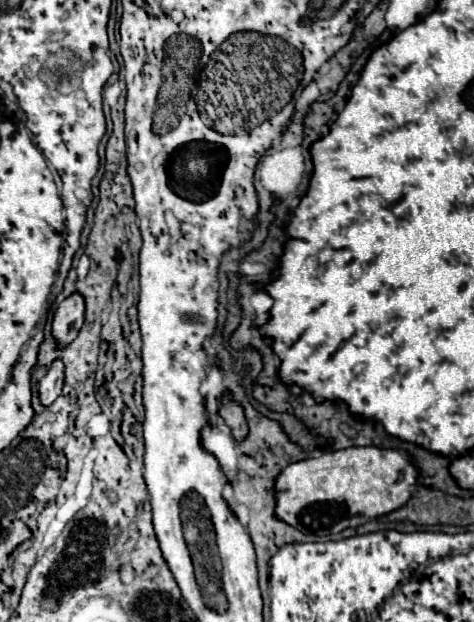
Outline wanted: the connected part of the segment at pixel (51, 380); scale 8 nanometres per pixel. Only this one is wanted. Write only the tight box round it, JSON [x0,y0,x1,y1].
[38,360,64,406]

